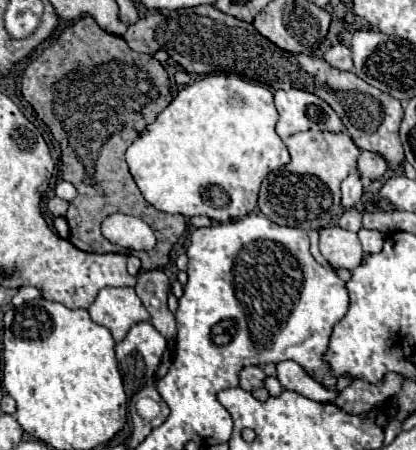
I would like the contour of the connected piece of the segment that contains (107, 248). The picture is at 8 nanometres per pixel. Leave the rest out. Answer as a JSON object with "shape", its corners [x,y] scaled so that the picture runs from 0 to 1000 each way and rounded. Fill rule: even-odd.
{"shape":[[[204,36],[180,44],[65,147],[50,204],[147,324],[151,400],[171,404],[190,427],[180,444],[166,449],[161,467],[171,507],[166,538],[200,560],[296,560],[339,569],[344,600],[392,596],[450,498],[435,476],[382,471],[344,440],[310,387],[300,333],[339,289],[368,276],[411,231],[416,213],[401,156],[368,124],[320,116],[296,84],[257,76],[224,40]],[[276,471],[349,489],[377,524],[373,551],[363,560],[320,560],[267,542],[243,520],[243,493]]]}

